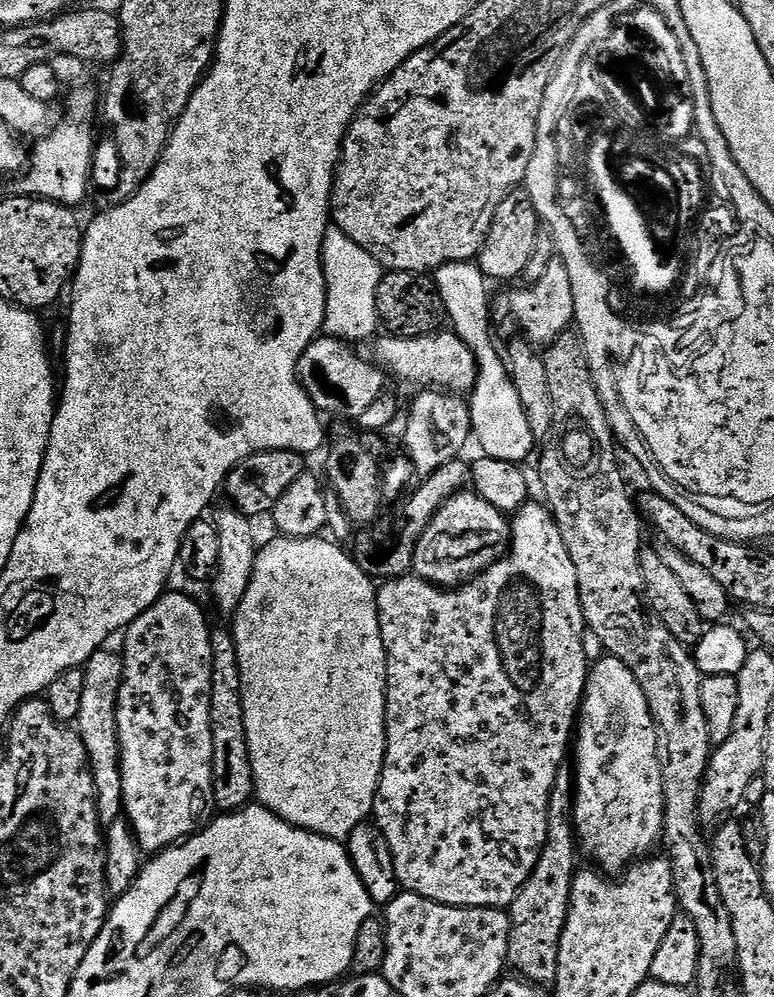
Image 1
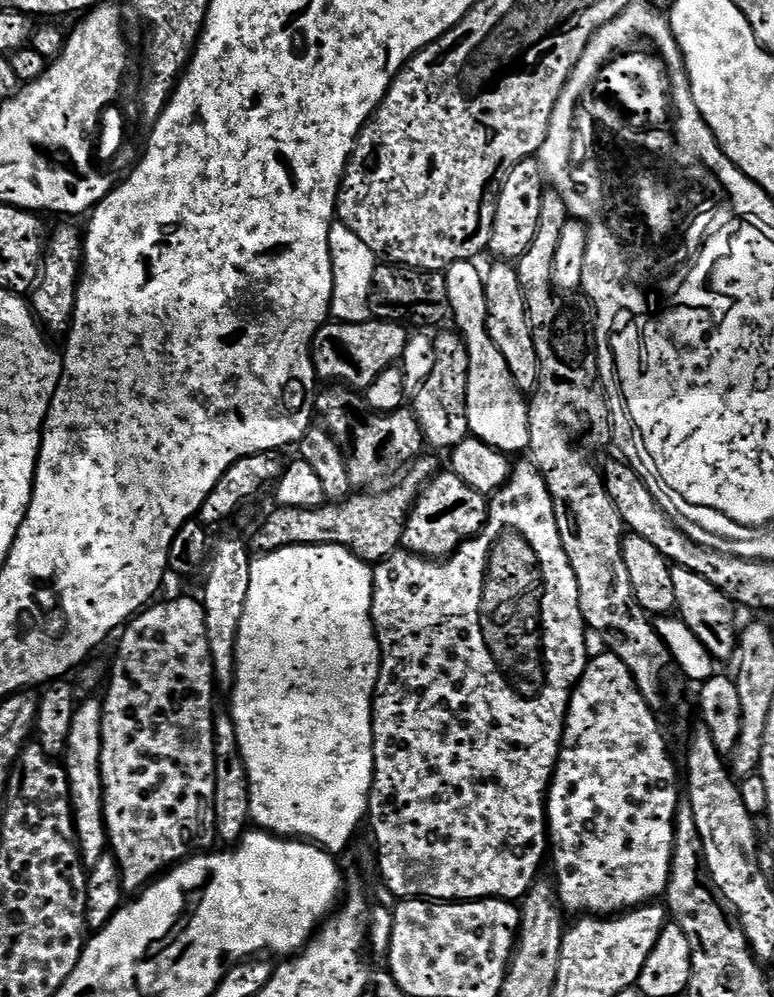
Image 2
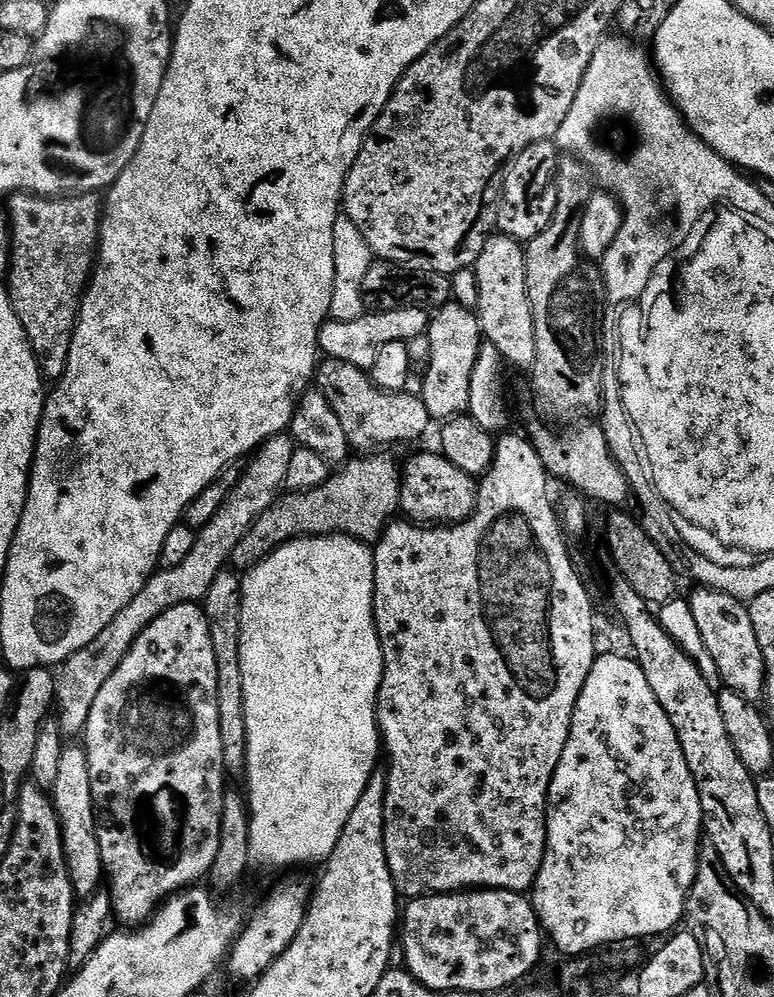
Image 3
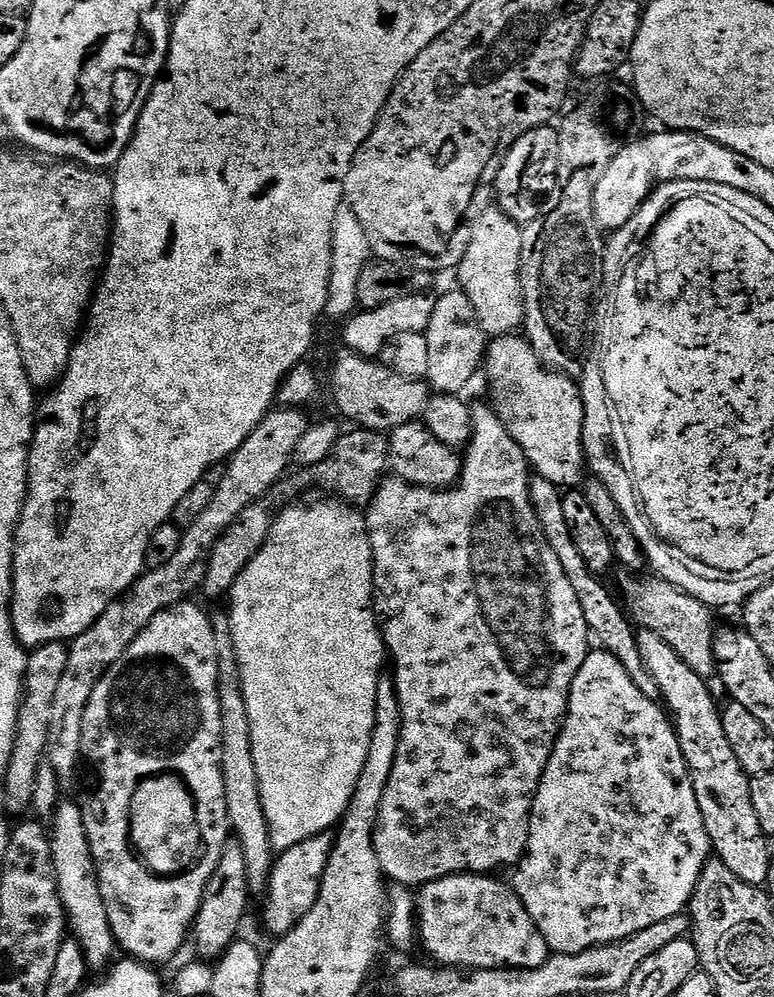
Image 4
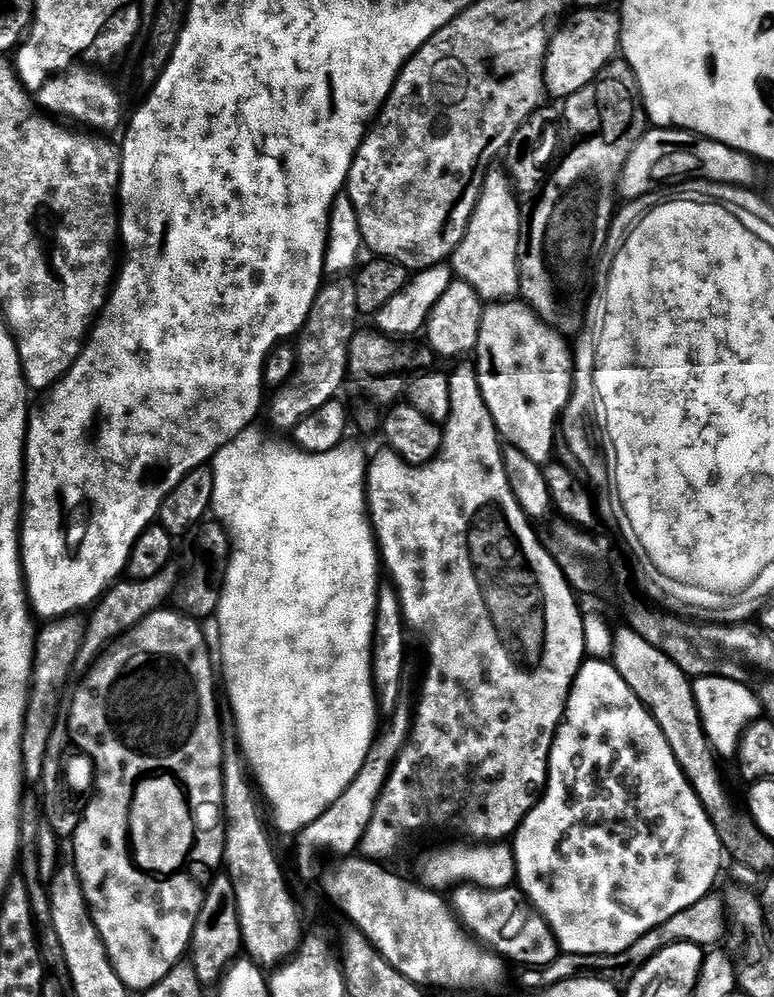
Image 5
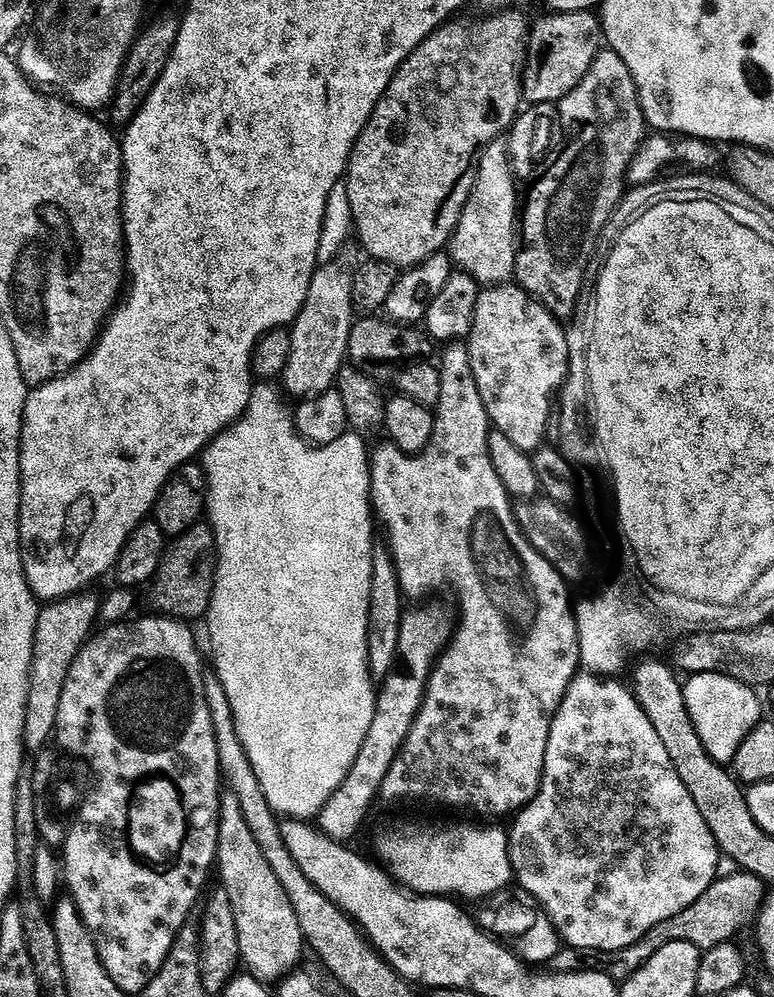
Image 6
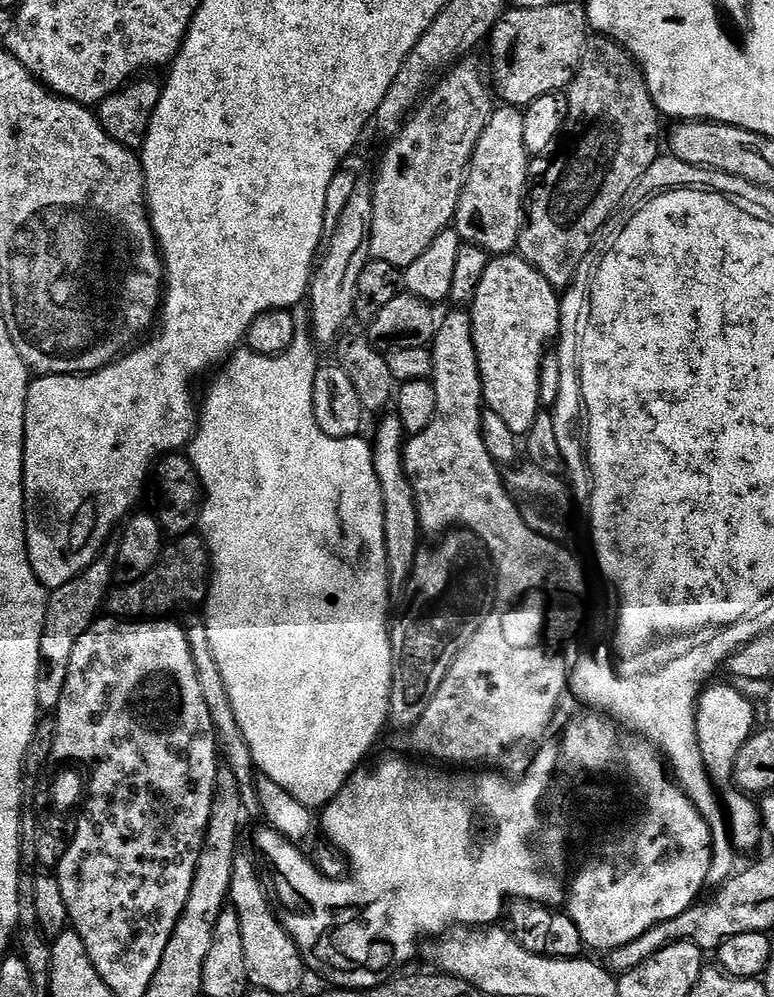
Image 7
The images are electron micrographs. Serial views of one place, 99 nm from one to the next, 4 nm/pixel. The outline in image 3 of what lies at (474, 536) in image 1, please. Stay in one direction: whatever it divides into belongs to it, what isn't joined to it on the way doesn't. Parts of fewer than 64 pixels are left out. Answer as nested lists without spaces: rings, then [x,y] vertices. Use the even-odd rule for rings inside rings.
[[[439,451],[416,452],[402,464],[399,511],[407,519],[425,526],[459,524],[476,504],[477,487],[473,477],[458,470]]]

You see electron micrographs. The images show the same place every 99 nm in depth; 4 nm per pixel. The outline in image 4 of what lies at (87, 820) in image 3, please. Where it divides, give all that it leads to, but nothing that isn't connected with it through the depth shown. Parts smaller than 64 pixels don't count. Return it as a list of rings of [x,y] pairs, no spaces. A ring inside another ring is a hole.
[[[61,802],[50,822],[50,839],[52,861],[56,867],[56,885],[64,907],[67,931],[71,939],[76,940],[78,946],[82,946],[82,954],[89,969],[107,969],[113,959],[112,951],[115,953],[118,945],[112,937],[110,922],[106,918],[106,902],[102,902],[94,854],[90,850],[90,838],[86,838],[84,808],[81,805]]]

